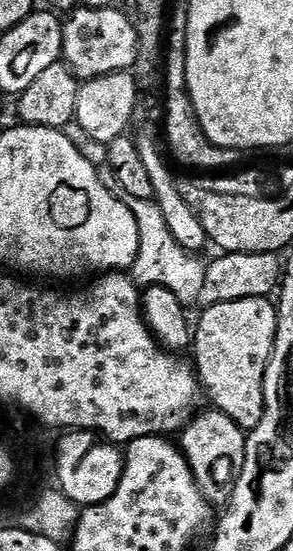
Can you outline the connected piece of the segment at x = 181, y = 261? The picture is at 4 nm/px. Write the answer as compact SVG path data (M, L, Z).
M105 165L98 167L101 176L101 184L137 216L137 236L139 237L139 251L137 260L133 267L133 277L140 287L160 286L160 291L166 292L170 297L178 300L185 308L191 308L196 305L198 296L201 295L201 288L204 287L205 274L208 263L199 258L198 253L181 248L177 240L173 240L173 232L169 232L169 224L165 224L165 216L161 216L161 208L155 205L152 200L137 200L117 180L117 172L113 167Z

